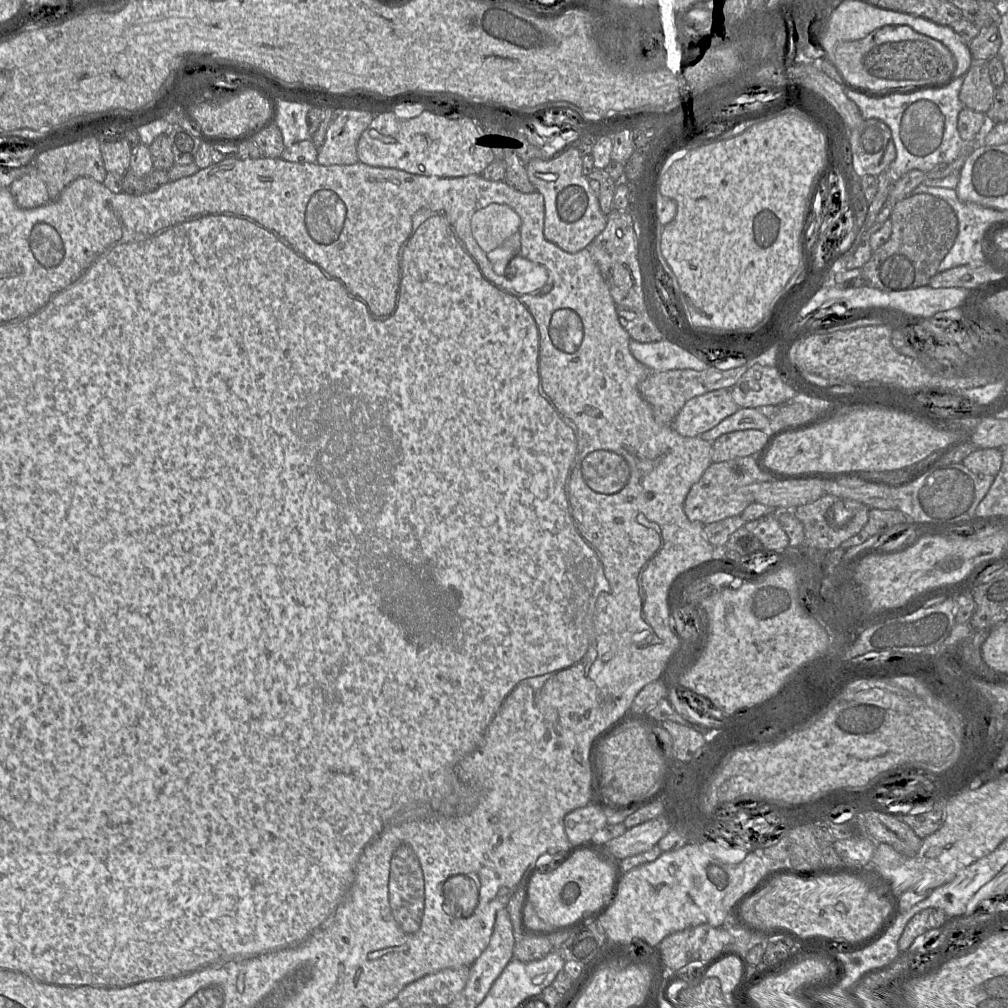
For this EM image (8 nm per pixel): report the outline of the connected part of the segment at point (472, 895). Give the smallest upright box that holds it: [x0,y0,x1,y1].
[443,873,480,917]

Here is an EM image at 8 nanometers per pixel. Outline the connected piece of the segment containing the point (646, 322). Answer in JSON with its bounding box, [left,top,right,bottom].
[617,308,663,342]

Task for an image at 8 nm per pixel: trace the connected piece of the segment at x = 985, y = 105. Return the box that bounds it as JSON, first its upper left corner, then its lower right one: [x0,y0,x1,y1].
[959,61,996,113]

